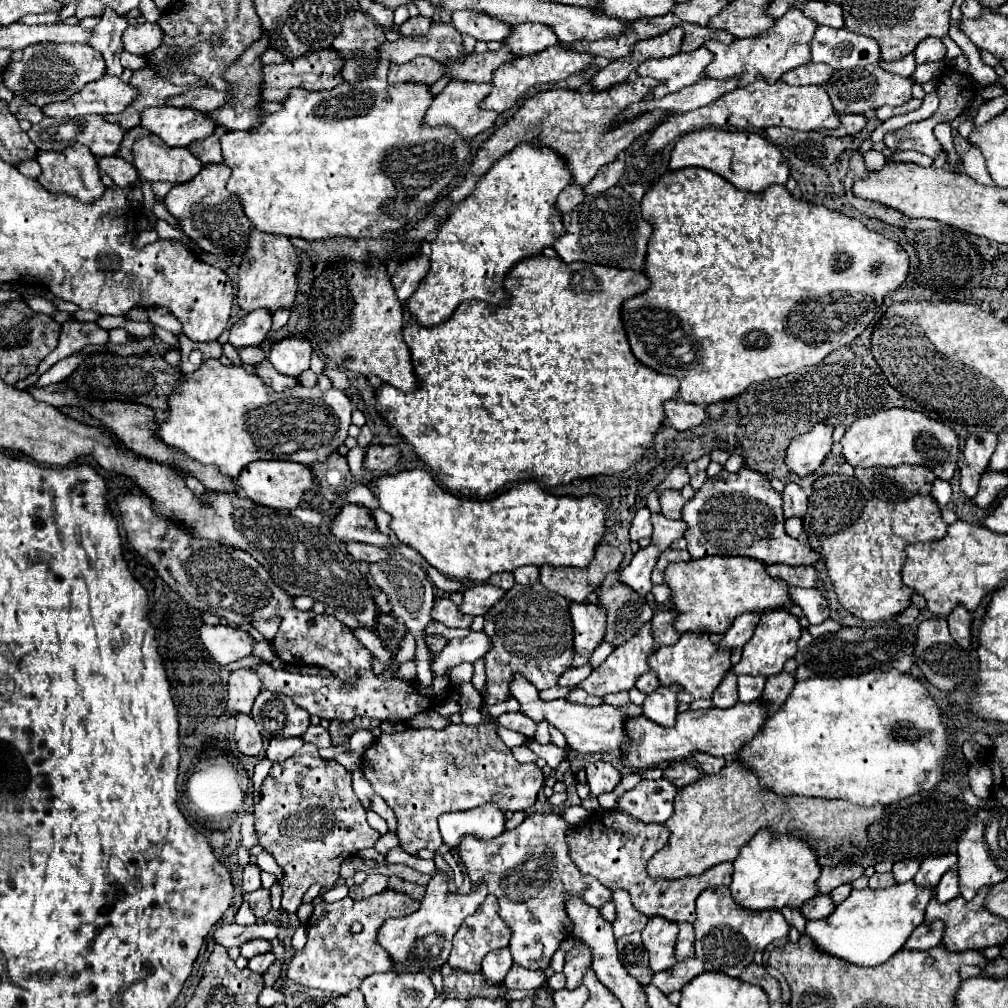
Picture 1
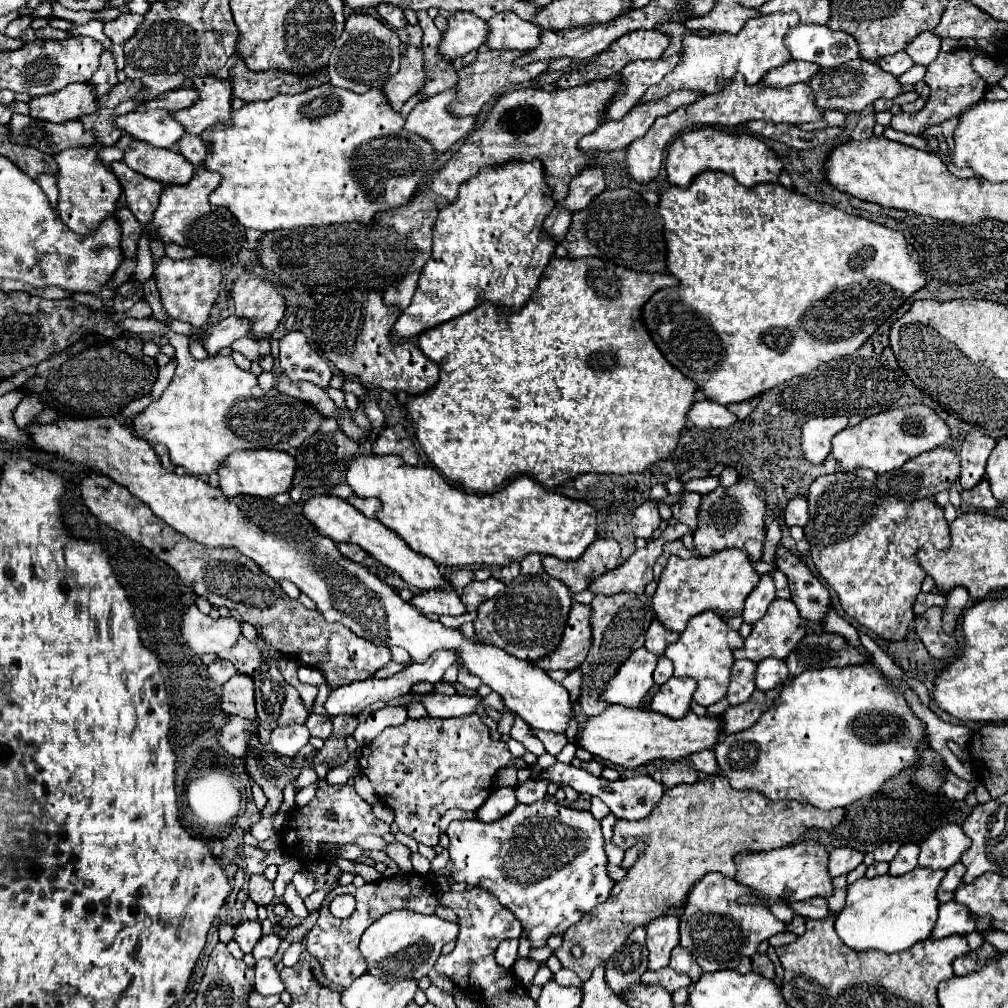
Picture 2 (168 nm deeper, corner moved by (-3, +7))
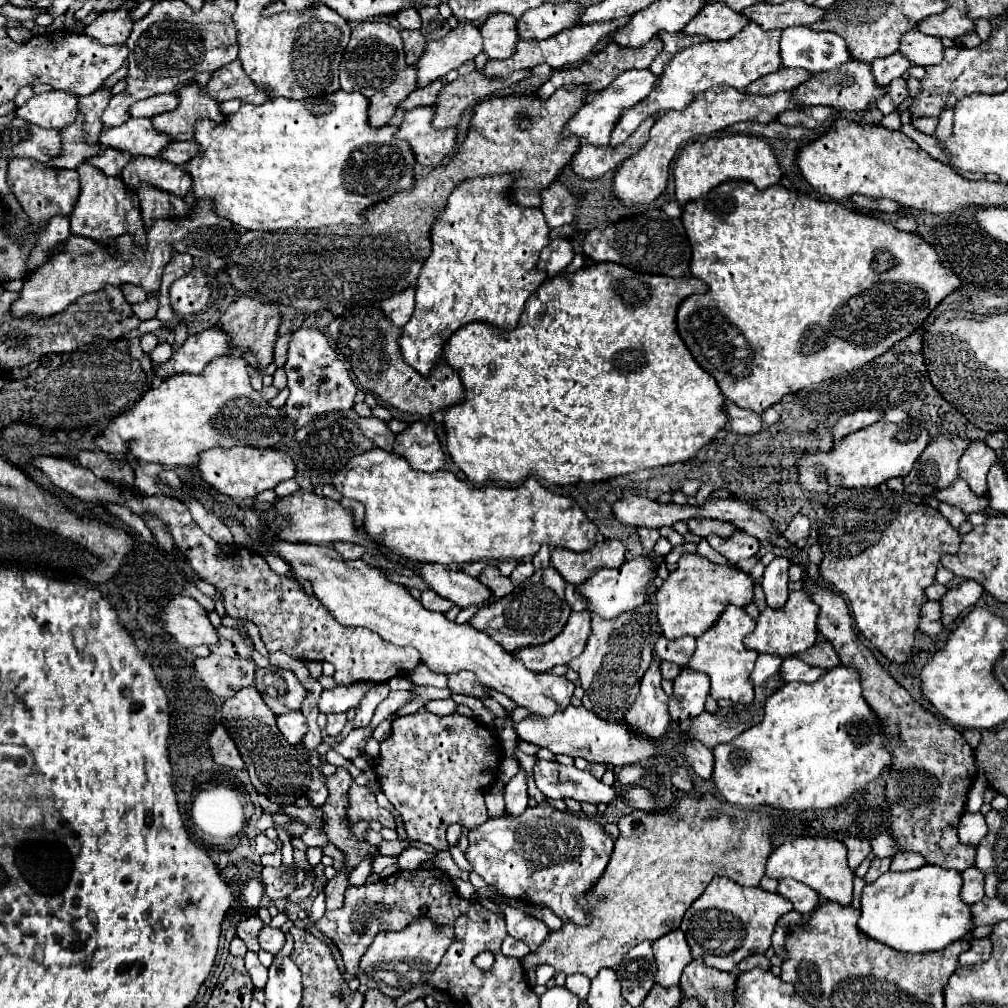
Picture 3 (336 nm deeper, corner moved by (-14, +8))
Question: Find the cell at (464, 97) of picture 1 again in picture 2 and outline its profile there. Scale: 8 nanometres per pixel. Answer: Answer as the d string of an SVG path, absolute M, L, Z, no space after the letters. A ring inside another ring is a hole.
M455 91L439 93L413 107L407 115L403 129L419 135L433 145L435 153L445 153L459 139L463 139L473 127L475 117L451 117L447 105L455 99Z

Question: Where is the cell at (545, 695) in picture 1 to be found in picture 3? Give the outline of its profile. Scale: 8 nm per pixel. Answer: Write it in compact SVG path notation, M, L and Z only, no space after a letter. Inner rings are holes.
M652 660L646 676L642 678L636 702L626 712L626 722L640 734L658 738L666 732L670 724L668 716L668 696L660 686L660 662Z

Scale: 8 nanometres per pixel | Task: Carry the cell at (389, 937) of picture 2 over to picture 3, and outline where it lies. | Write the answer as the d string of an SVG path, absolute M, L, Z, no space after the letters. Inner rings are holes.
M428 916L414 918L404 930L400 932L380 932L376 934L374 942L370 944L368 952L360 960L360 974L358 980L366 988L380 988L388 992L388 996L402 996L410 988L426 984L440 964L442 956L446 954L448 946L454 942L454 928L442 926L438 928Z

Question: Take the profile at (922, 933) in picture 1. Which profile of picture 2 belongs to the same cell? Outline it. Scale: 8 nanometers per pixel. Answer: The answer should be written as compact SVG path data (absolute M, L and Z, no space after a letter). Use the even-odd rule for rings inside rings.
M957 901L941 903L939 919L931 935L933 939L943 939L949 935L967 935L971 931L975 931L975 921L967 905L961 905Z

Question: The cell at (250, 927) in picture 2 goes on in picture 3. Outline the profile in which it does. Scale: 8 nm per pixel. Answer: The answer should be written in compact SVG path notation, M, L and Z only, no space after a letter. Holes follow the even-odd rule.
M250 916L248 920L240 922L238 924L238 936L246 942L248 950L252 952L258 952L260 950L260 944L258 944L258 932L264 928L264 922L258 918L258 916Z

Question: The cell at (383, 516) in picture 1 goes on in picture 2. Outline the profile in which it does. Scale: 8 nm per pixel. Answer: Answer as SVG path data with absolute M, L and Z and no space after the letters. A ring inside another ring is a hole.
M349 495L345 501L351 503L357 511L361 511L367 517L375 517L375 513L381 509L381 503L377 499L361 499L357 495Z

